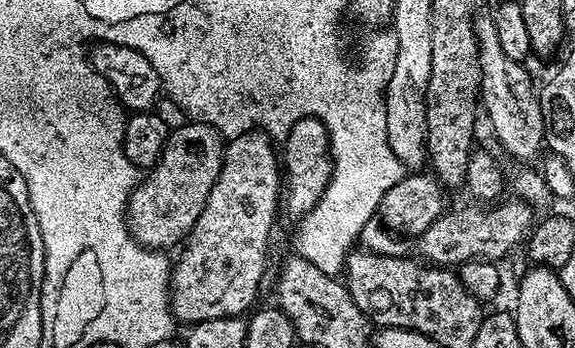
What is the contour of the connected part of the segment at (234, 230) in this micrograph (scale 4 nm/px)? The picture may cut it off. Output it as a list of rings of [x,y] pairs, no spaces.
[[[260,129],[248,131],[224,144],[219,177],[207,197],[207,205],[203,205],[199,221],[195,221],[189,230],[189,238],[180,248],[181,256],[171,267],[169,305],[178,324],[192,325],[212,319],[241,317],[254,306],[252,303],[257,299],[257,290],[265,275],[265,254],[269,251],[269,234],[273,231],[273,218],[277,215],[277,194],[283,191],[279,151],[273,147],[276,147],[274,140]]]

